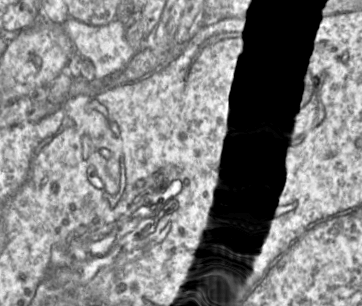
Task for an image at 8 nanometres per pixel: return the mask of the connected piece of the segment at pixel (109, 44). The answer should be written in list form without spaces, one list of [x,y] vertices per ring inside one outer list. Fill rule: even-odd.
[[[68,18],[62,28],[70,38],[75,52],[90,62],[95,70],[95,77],[106,78],[121,71],[135,55],[136,50],[128,43],[125,37],[126,28],[124,22],[114,20],[103,26],[90,25],[74,18]]]

